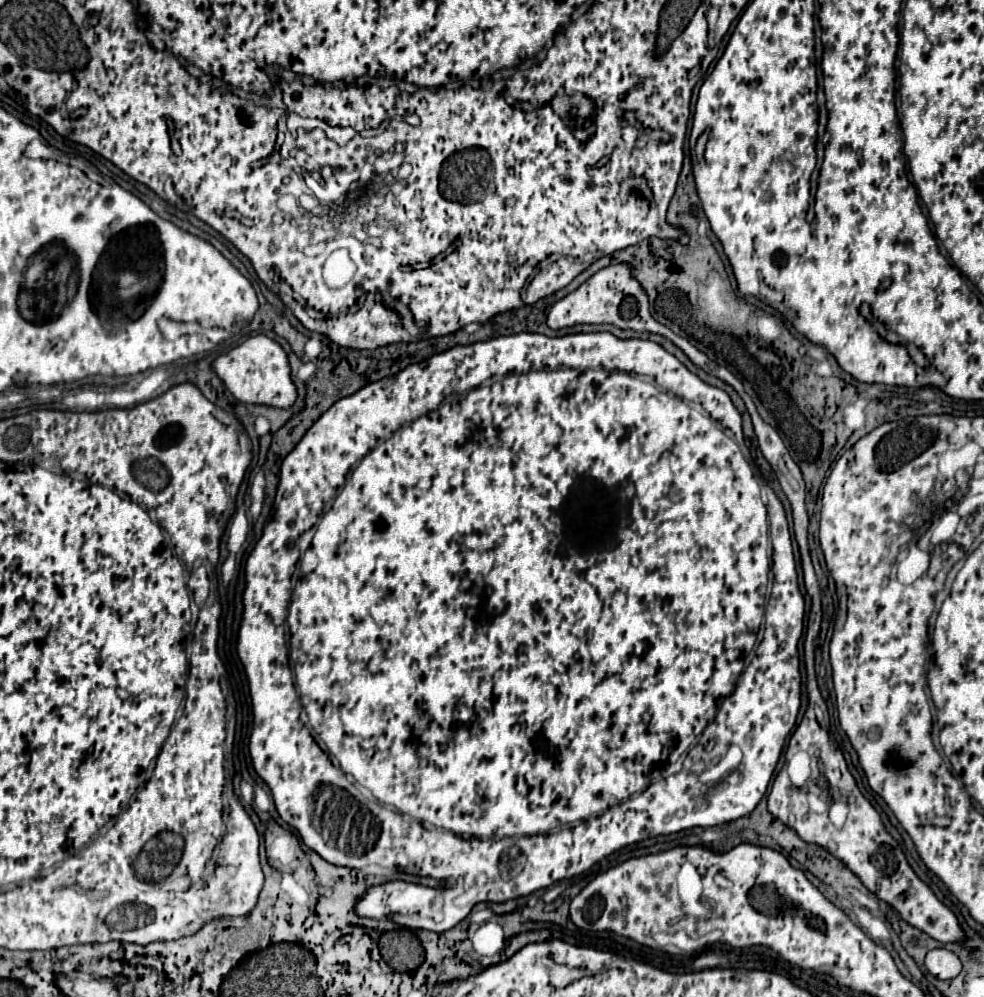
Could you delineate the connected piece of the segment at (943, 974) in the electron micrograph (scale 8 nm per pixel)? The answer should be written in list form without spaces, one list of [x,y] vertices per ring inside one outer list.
[[[946,948],[930,950],[930,952],[926,954],[924,966],[926,966],[926,970],[928,970],[932,976],[936,976],[936,978],[940,978],[940,980],[956,978],[956,976],[960,974],[960,970],[962,970],[960,958]]]

